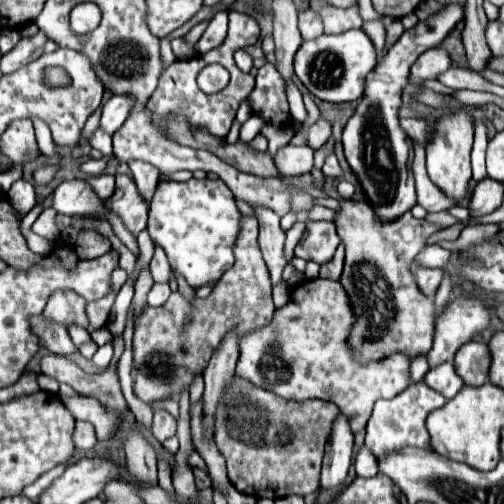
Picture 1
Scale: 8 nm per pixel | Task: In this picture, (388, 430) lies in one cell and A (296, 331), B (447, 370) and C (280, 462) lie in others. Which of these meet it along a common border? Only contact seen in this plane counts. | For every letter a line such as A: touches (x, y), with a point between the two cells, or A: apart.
A: touches (385, 398)
B: touches (435, 389)
C: apart

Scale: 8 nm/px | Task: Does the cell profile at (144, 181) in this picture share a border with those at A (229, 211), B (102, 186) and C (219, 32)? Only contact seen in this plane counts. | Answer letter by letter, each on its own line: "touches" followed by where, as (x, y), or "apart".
A: touches (154, 192)
B: apart
C: apart

